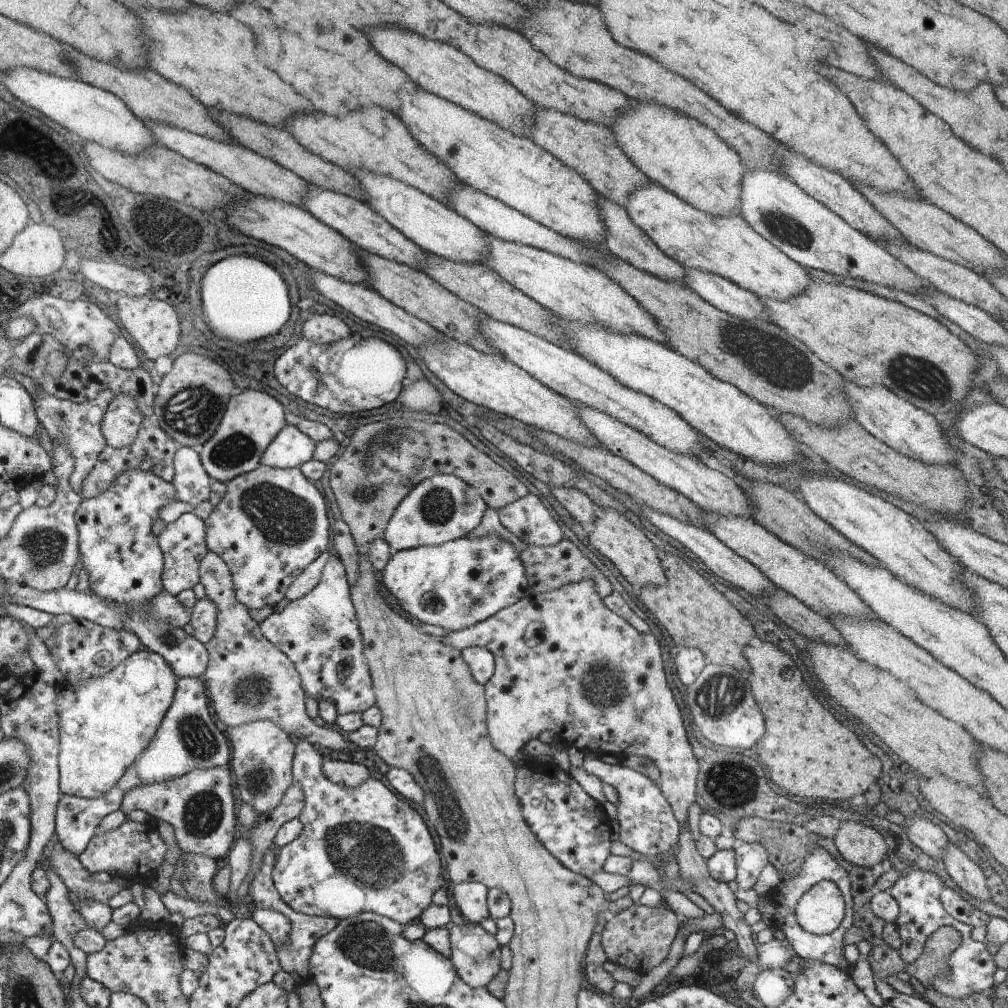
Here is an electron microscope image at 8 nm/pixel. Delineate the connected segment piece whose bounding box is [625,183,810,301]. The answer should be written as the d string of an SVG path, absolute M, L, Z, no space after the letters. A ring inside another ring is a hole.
M654 183L628 196L625 209L636 226L642 229L668 257L678 261L686 270L697 269L726 278L742 289L754 293L760 299L768 297L788 301L800 295L810 282L807 269L803 269L766 237L755 232L740 215L720 217L700 211Z

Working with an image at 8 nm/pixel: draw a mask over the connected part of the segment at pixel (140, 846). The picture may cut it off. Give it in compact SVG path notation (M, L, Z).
M126 820L116 831L108 832L107 835L96 836L95 840L87 845L86 851L79 857L82 867L94 874L97 872L118 873L123 878L129 876L152 876L166 860L166 852L168 846L166 842L160 838L160 834L152 828L148 828L146 823L138 824Z

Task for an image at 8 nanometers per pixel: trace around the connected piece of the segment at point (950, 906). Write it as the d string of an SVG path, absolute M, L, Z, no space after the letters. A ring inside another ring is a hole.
M945 887L939 900L943 905L944 911L948 912L949 916L967 926L974 927L980 924L980 926L987 927L991 920L988 914L980 912L968 900L964 900L958 892L954 892L952 888Z

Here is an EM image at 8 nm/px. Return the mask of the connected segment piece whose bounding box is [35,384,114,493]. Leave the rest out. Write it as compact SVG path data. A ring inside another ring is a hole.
M36 384L36 388L38 396L36 396L35 409L39 415L39 421L51 439L58 438L60 442L64 442L66 448L70 448L72 458L75 460L75 471L70 477L70 484L77 493L80 493L82 482L94 470L98 456L106 448L107 442L100 428L107 404L114 394L110 390L102 390L96 400L73 403L70 400L56 398L56 396L48 394L40 384Z

